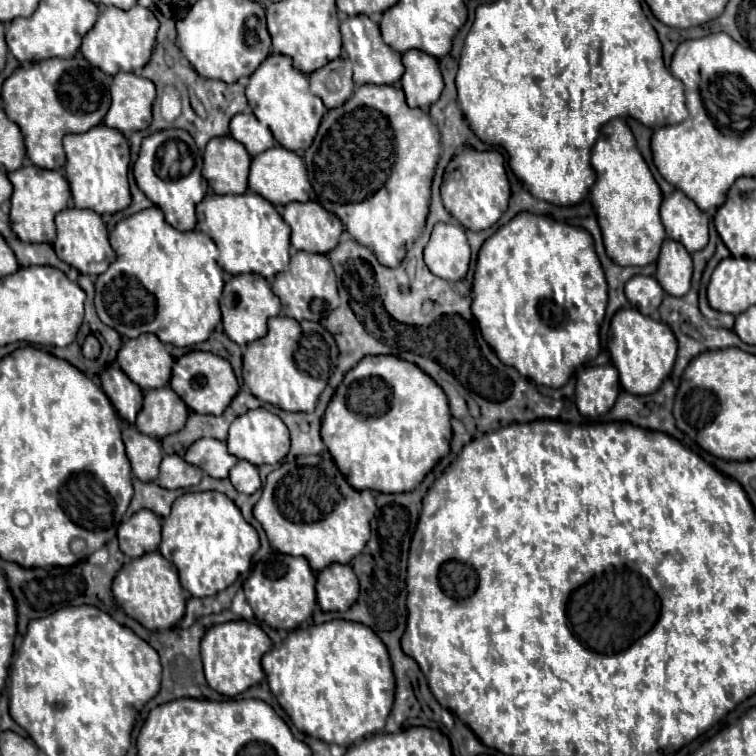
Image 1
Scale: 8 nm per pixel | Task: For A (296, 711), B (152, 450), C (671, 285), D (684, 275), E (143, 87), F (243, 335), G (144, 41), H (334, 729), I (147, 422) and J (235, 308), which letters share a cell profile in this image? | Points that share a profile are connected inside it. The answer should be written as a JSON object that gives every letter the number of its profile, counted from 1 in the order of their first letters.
{"A":1,"B":2,"C":3,"D":3,"E":4,"F":5,"G":6,"H":1,"I":7,"J":5}

